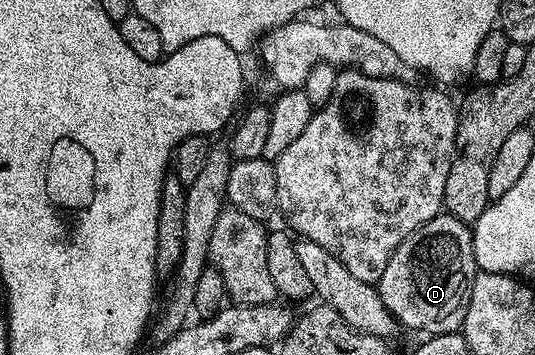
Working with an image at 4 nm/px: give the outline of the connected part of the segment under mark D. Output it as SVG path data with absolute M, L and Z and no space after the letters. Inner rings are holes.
M441 214L435 216L430 222L421 224L418 230L414 230L406 237L398 246L398 250L394 250L394 254L390 258L390 262L386 266L386 270L382 270L382 278L378 282L380 297L382 302L386 304L386 310L390 310L390 314L394 314L397 325L413 328L416 332L424 332L428 336L441 336L442 334L450 334L451 332L460 332L464 327L464 319L466 318L466 310L468 309L468 299L470 298L470 290L472 289L472 280L476 277L478 271L476 266L476 249L477 245L472 244L473 229L467 224L463 224L458 218Z

